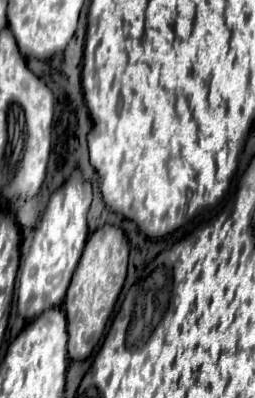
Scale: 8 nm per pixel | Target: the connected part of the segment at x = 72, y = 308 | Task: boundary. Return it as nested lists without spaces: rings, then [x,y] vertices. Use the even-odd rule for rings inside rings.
[[[105,225],[101,227],[101,231],[97,229],[83,251],[83,257],[75,269],[73,281],[69,285],[63,309],[67,315],[67,333],[69,333],[69,357],[73,361],[85,361],[95,345],[99,343],[109,315],[113,313],[115,301],[121,293],[121,287],[125,283],[127,277],[127,259],[129,259],[129,241],[125,237],[125,233],[113,225]],[[107,229],[107,231],[103,231]]]

